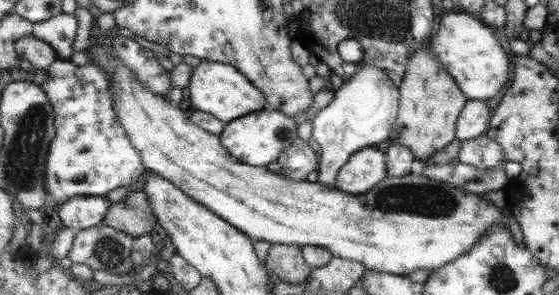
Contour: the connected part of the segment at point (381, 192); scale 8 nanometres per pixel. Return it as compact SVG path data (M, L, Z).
M100 32L104 36L101 38L100 46L92 46L86 49L87 55L89 56L89 62L92 62L101 69L111 78L113 82L113 89L115 90L115 109L119 114L120 124L127 130L130 135L132 144L141 152L144 164L147 170L158 173L162 178L167 178L170 182L175 183L176 187L184 191L186 195L190 195L192 199L196 200L196 203L202 203L208 209L216 212L222 219L226 219L232 226L243 231L250 239L255 241L265 241L270 244L283 244L283 245L296 245L296 246L321 246L330 251L334 257L339 257L346 260L354 260L356 262L363 263L367 270L374 270L378 272L386 272L389 274L396 274L402 276L408 276L416 270L427 270L434 272L442 267L446 267L448 264L455 262L456 259L462 257L462 254L467 254L479 244L480 239L486 237L490 230L494 229L496 225L504 225L504 212L490 200L482 198L482 195L470 194L468 191L460 190L452 186L452 184L442 181L437 181L433 178L428 178L424 175L414 176L410 173L409 175L399 177L386 177L380 185L377 185L375 189L368 191L362 195L352 195L337 189L336 186L324 186L319 180L315 182L309 181L295 181L286 178L282 174L272 173L266 167L257 167L249 165L248 163L240 162L228 149L225 148L221 141L221 135L212 134L211 131L204 130L203 127L198 126L191 120L191 116L186 115L179 107L172 106L164 99L162 94L154 94L151 90L147 89L147 86L143 85L143 82L139 81L139 78L127 67L123 65L123 62L119 58L115 57L115 51L111 50L111 40L105 40L105 32Z

